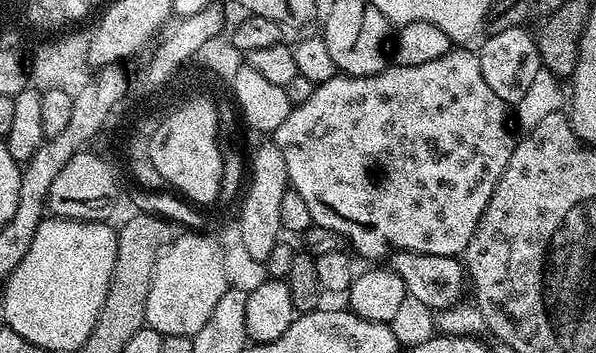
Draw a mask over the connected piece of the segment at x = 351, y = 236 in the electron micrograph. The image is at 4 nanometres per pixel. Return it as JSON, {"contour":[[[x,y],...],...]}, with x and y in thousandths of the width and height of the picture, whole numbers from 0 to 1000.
{"contour":[[[760,133],[748,156],[735,167],[721,167],[718,178],[700,184],[653,181],[638,207],[612,218],[587,218],[565,212],[547,224],[547,235],[530,244],[530,255],[505,297],[490,300],[487,326],[473,360],[466,360],[460,380],[460,408],[473,442],[480,448],[480,484],[488,533],[513,564],[513,586],[520,586],[525,637],[539,637],[554,654],[570,657],[582,674],[582,691],[606,731],[644,728],[666,705],[686,705],[696,717],[715,722],[748,722],[772,728],[779,703],[789,688],[795,666],[795,643],[802,643],[802,620],[809,620],[809,598],[815,598],[815,575],[822,575],[822,552],[829,552],[829,530],[836,530],[836,507],[842,507],[842,484],[849,484],[849,462],[856,462],[856,439],[862,408],[862,385],[852,368],[856,354],[856,309],[836,269],[829,269],[809,224],[809,190],[804,159],[785,139]]]}

